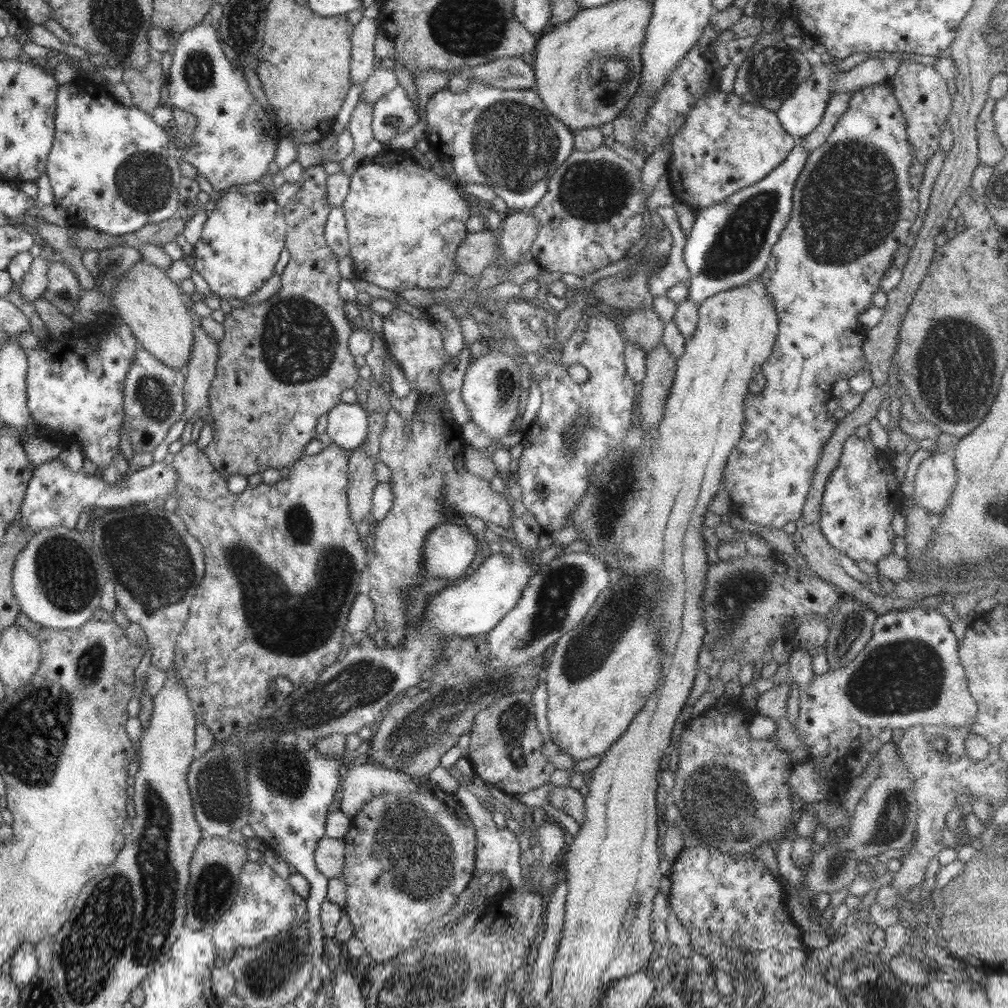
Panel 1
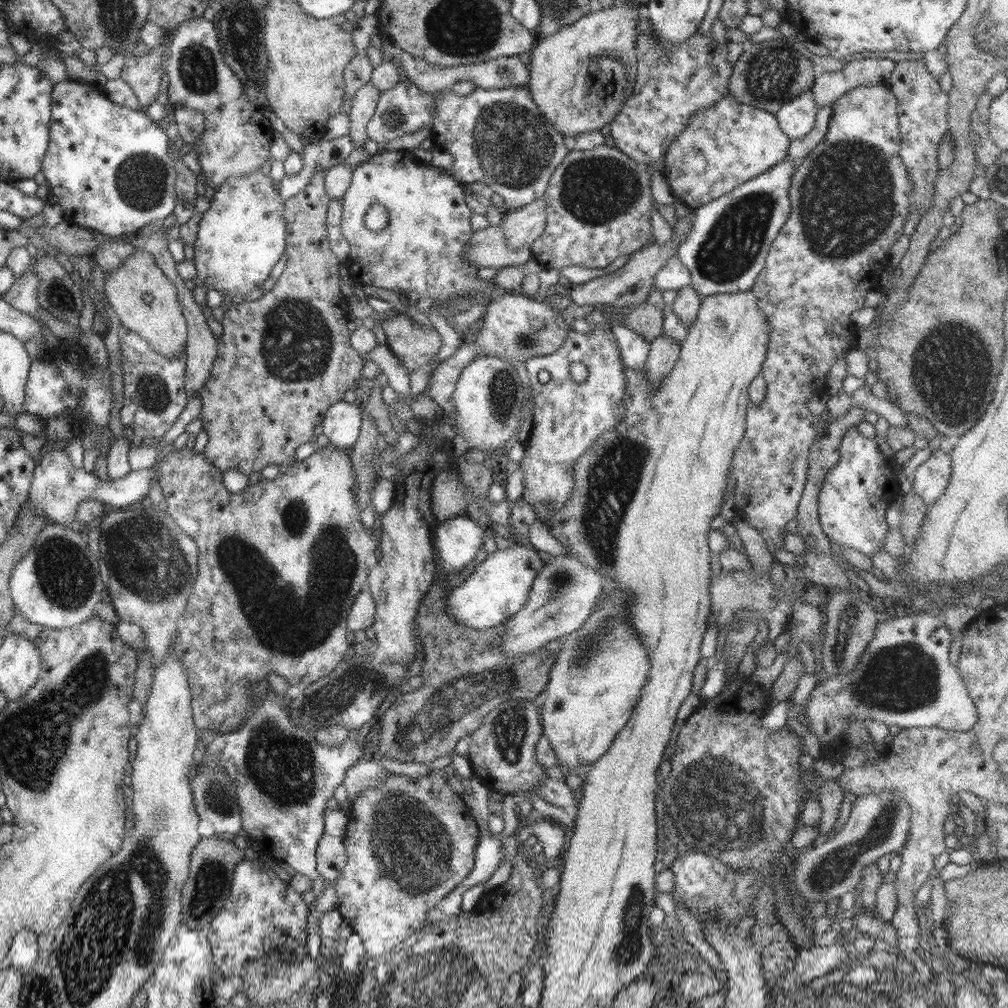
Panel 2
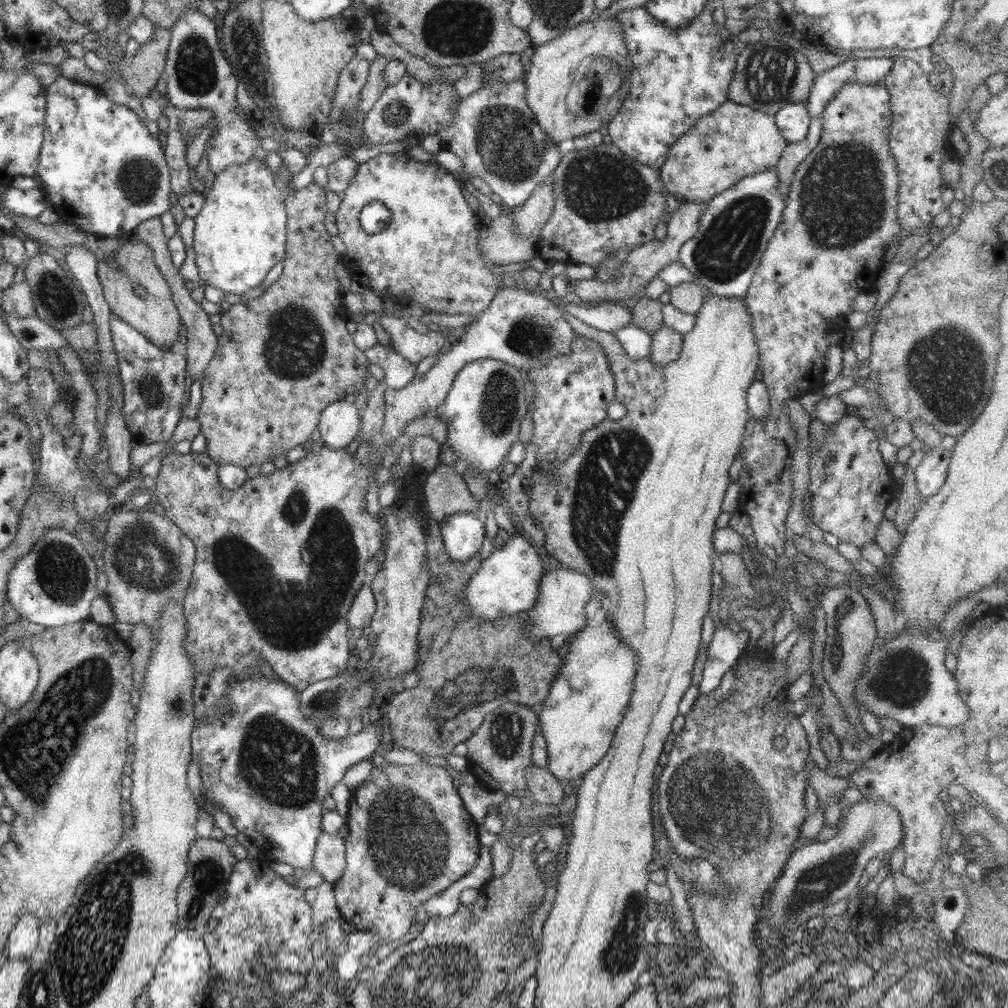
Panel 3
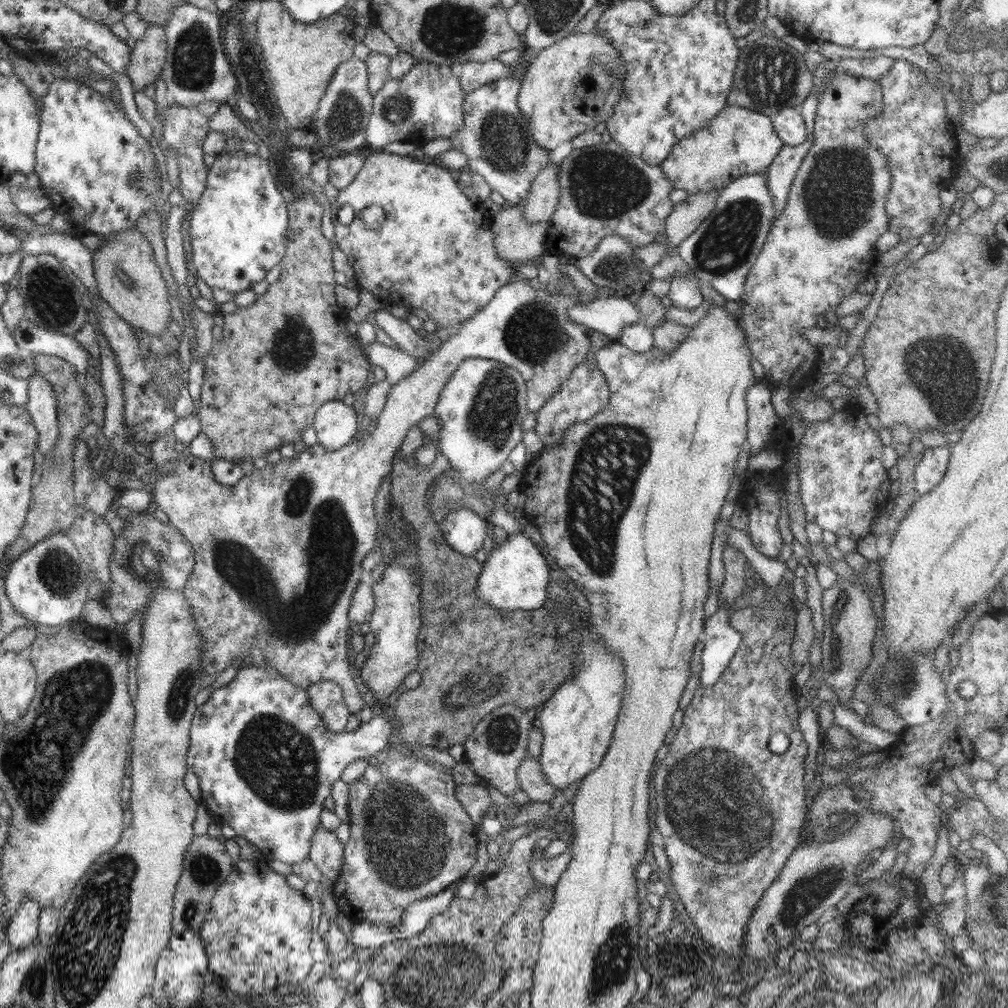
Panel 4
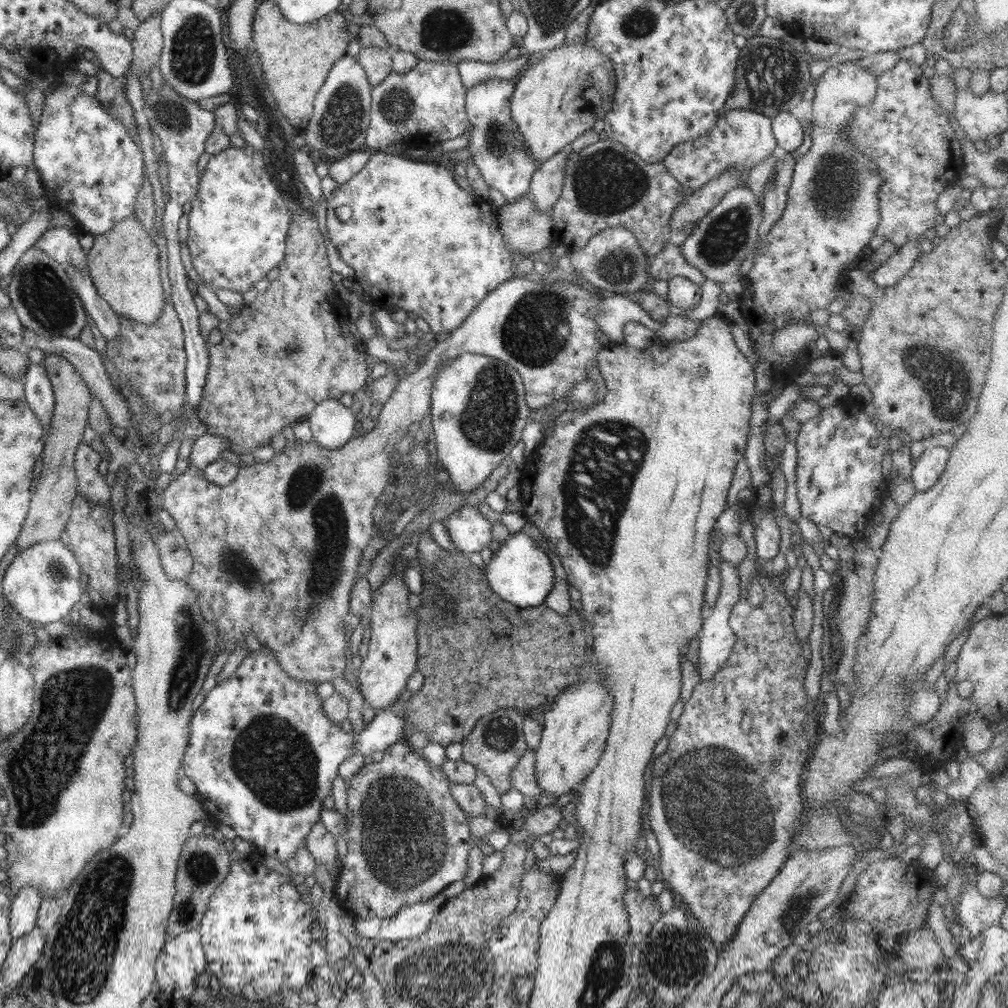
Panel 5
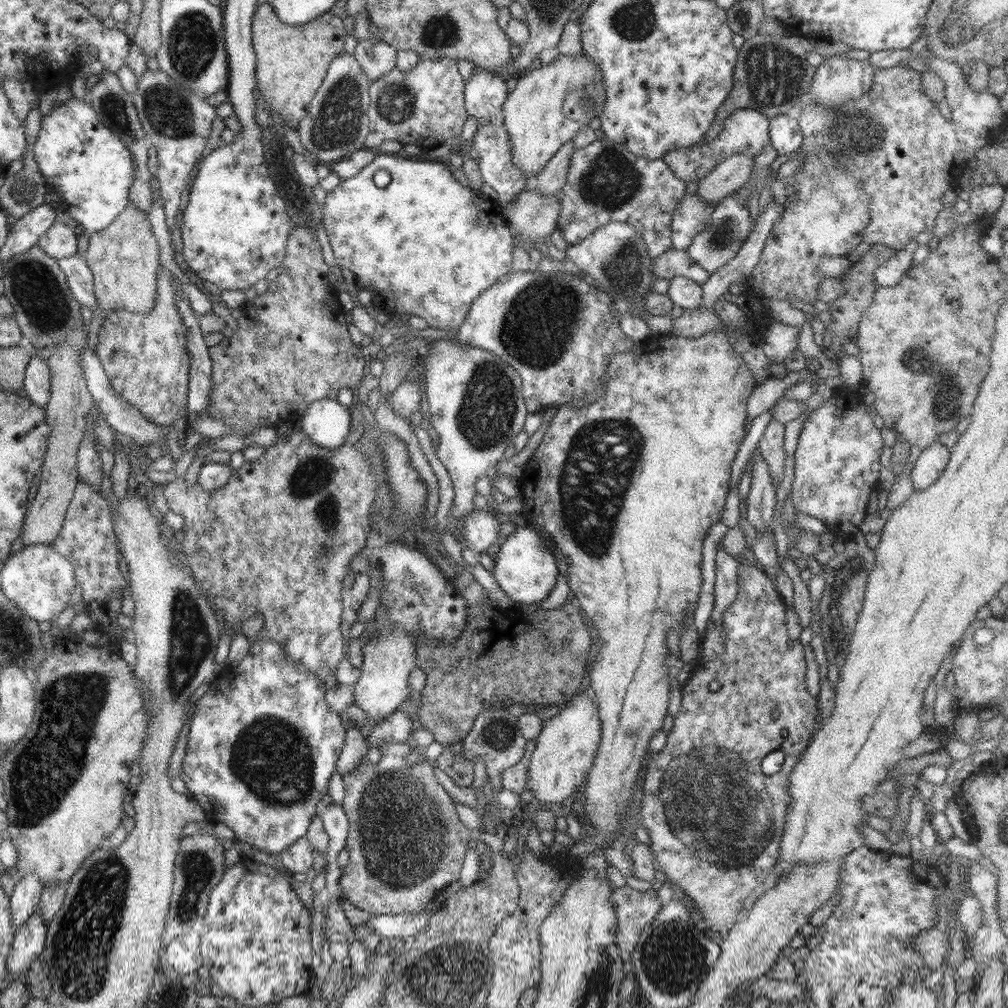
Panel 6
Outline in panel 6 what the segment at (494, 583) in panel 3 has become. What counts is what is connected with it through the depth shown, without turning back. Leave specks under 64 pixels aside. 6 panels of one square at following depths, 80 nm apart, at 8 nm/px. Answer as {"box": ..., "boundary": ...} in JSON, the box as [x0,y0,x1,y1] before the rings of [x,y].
{"box":[492,525,559,606],"boundary":[[[534,525],[517,527],[515,532],[500,542],[500,551],[494,560],[492,573],[498,586],[508,598],[524,606],[548,598],[559,574],[556,567],[556,556],[552,553],[551,546],[546,544],[546,538],[538,533],[539,531],[543,532]]]}

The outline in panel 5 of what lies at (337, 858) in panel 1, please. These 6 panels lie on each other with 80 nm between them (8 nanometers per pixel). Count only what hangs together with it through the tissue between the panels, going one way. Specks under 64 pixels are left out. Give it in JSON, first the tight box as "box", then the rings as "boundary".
{"box":[305,821,342,871],"boundary":[[[322,821],[314,824],[305,840],[305,846],[315,858],[316,864],[324,864],[328,871],[334,866],[339,869],[342,866],[342,862],[336,861],[336,840],[337,837],[326,830]]]}

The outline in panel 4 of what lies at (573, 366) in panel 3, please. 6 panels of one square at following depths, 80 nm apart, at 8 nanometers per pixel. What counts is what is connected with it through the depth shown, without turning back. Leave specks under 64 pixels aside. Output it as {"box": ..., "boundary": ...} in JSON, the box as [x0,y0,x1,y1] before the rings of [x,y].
{"box":[536,359,610,448],"boundary":[[[585,359],[585,365],[579,364],[572,374],[560,385],[560,388],[552,397],[548,398],[548,401],[542,405],[540,411],[536,413],[536,435],[544,444],[545,448],[554,448],[554,446],[562,442],[564,438],[564,432],[572,426],[572,424],[584,424],[586,420],[590,420],[592,416],[602,412],[602,408],[608,407],[608,402],[610,402],[610,389],[608,388],[605,376],[602,371],[597,369],[588,369],[586,366],[587,359]]]}

